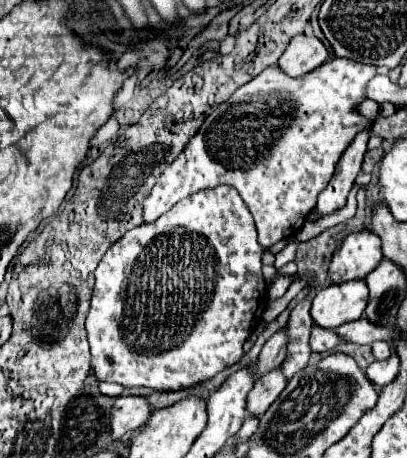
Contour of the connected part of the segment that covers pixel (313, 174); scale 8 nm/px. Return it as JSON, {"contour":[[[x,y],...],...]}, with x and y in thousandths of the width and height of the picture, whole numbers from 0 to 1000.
{"contour":[[[813,124],[744,168],[710,168],[686,142],[656,146],[607,186],[587,190],[553,225],[543,225],[533,242],[499,264],[494,282],[464,308],[435,352],[405,369],[371,426],[351,443],[356,487],[376,487],[435,439],[484,417],[523,413],[533,404],[568,404],[587,417],[592,434],[612,452],[631,491],[636,531],[651,544],[700,517],[720,517],[769,461],[779,426],[813,395],[838,334],[857,321],[877,290],[916,277],[916,260],[892,255],[872,234],[902,216],[897,194],[921,164],[921,142],[877,138],[853,124]]]}

